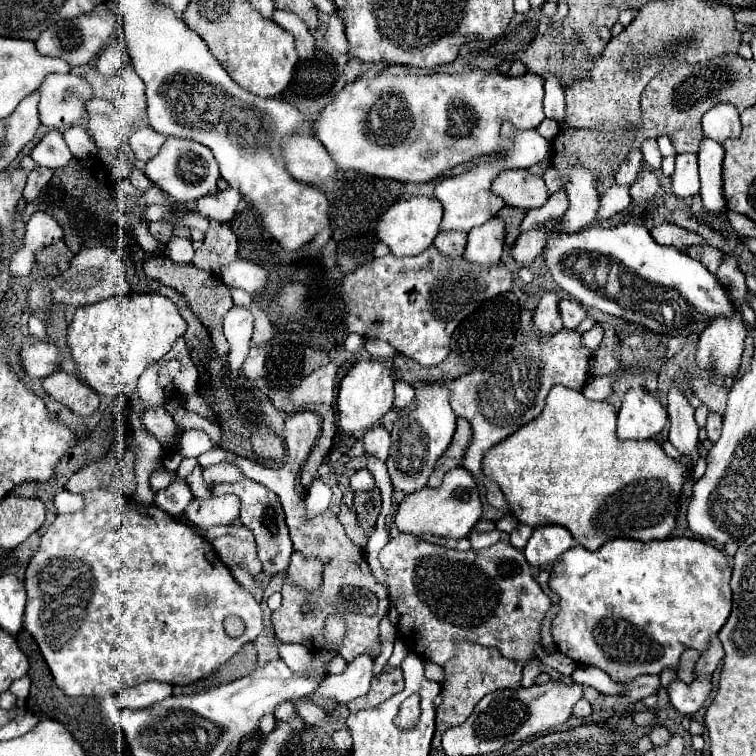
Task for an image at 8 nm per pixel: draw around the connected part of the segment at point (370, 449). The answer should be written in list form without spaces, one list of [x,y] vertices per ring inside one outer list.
[[[376,425],[376,427],[368,429],[364,433],[364,437],[362,437],[362,443],[364,443],[364,453],[366,455],[374,455],[380,461],[386,461],[388,459],[390,433],[382,425]]]

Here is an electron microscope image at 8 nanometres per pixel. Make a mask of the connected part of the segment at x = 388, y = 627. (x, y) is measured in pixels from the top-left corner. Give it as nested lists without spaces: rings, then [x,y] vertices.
[[[384,617],[380,623],[380,653],[392,653],[396,641],[396,627]]]

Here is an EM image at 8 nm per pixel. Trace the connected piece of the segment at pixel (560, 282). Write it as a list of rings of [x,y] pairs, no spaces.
[[[546,221],[542,225],[546,231],[544,259],[556,285],[586,307],[594,307],[632,323],[640,323],[660,335],[698,335],[708,325],[710,317],[728,315],[734,309],[728,291],[704,265],[700,265],[700,261],[688,257],[684,251],[658,245],[652,239],[650,231],[642,225],[624,223],[608,229],[592,225],[576,233],[568,233],[558,223],[560,221]]]

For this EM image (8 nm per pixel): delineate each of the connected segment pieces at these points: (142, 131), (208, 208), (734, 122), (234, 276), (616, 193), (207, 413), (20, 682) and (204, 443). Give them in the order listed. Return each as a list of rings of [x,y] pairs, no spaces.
[[[140,127],[136,129],[132,135],[130,135],[130,147],[132,147],[132,153],[138,161],[146,163],[150,161],[162,147],[162,143],[166,141],[164,135],[156,133],[154,129],[150,127]]]
[[[226,189],[226,191],[218,191],[214,195],[206,195],[202,199],[196,201],[196,211],[206,217],[206,219],[214,219],[214,221],[230,221],[236,213],[236,203],[242,199],[238,189]]]
[[[728,103],[714,105],[710,111],[704,113],[702,129],[704,129],[704,137],[714,139],[718,143],[724,143],[726,139],[738,137],[740,135],[738,111]]]
[[[238,259],[232,265],[220,269],[218,279],[228,287],[240,287],[246,289],[250,295],[254,295],[256,291],[266,287],[268,271],[258,263],[252,263],[248,259]]]
[[[612,185],[606,189],[606,193],[600,197],[600,209],[598,209],[598,219],[610,219],[612,215],[624,211],[630,205],[630,193],[628,185]]]
[[[196,395],[184,397],[184,407],[188,411],[193,411],[203,418],[212,419],[212,412],[201,397],[196,397]]]
[[[24,675],[24,677],[20,677],[20,679],[16,679],[16,681],[12,683],[12,695],[16,697],[14,709],[20,709],[20,707],[26,705],[28,691],[30,691],[30,677],[28,677],[28,675]]]
[[[190,429],[182,433],[182,441],[180,441],[180,455],[182,457],[200,457],[202,453],[210,451],[214,445],[208,439],[208,435],[200,429]]]

